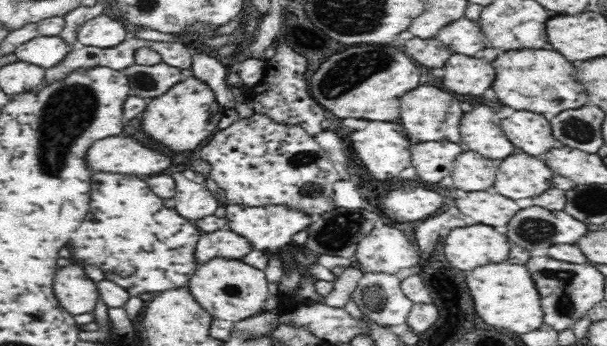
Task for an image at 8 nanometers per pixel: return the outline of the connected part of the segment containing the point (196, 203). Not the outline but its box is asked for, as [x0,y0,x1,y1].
[171,171,221,222]

